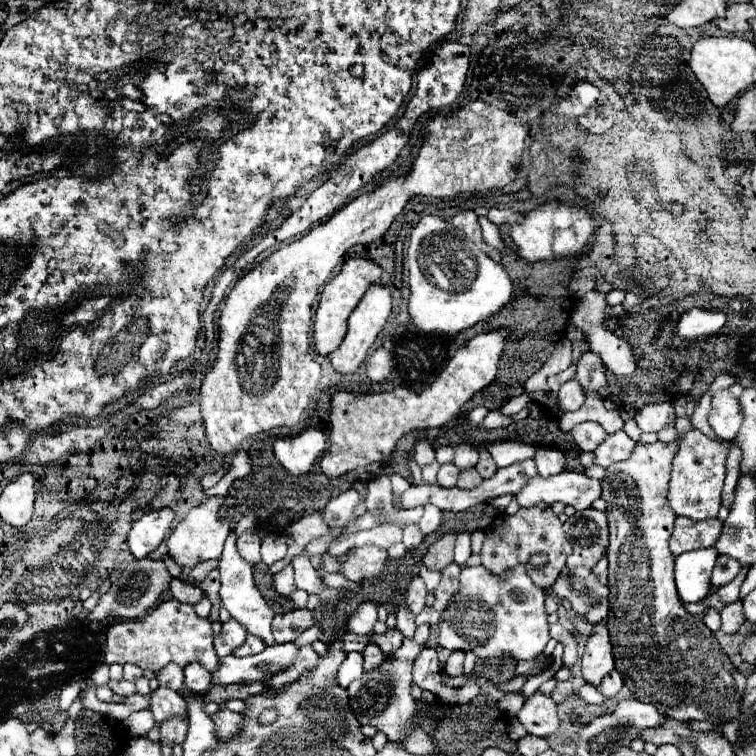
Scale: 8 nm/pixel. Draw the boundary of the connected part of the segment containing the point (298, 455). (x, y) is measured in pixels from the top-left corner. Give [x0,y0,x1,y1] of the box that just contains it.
[275,428,327,476]

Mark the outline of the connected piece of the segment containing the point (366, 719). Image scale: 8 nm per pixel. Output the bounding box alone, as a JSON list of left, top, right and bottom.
[349,626,429,742]

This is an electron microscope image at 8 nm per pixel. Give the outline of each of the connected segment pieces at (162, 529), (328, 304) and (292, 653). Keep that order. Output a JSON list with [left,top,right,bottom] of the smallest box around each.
[[127,508,175,558],[313,258,383,356],[215,642,299,684]]

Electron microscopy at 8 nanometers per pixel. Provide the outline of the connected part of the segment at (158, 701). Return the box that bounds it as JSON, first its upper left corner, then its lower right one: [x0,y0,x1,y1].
[151,686,188,722]

